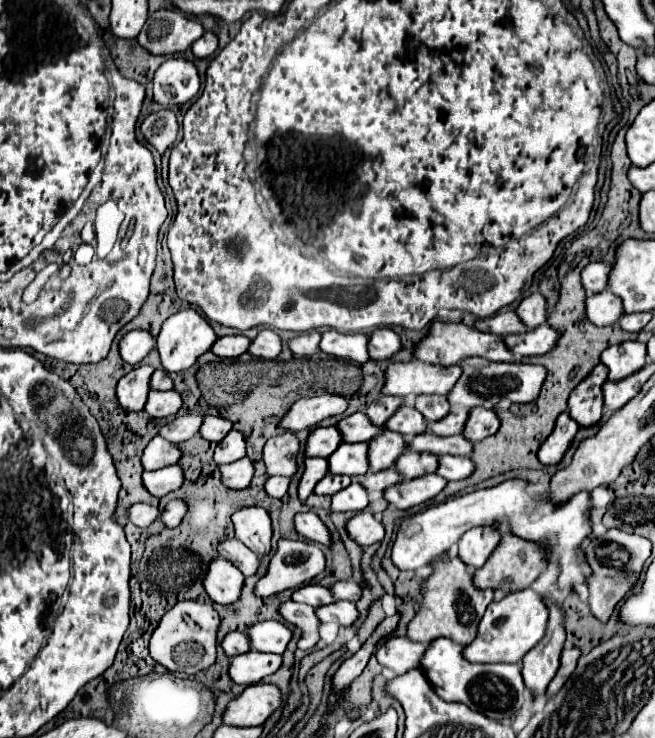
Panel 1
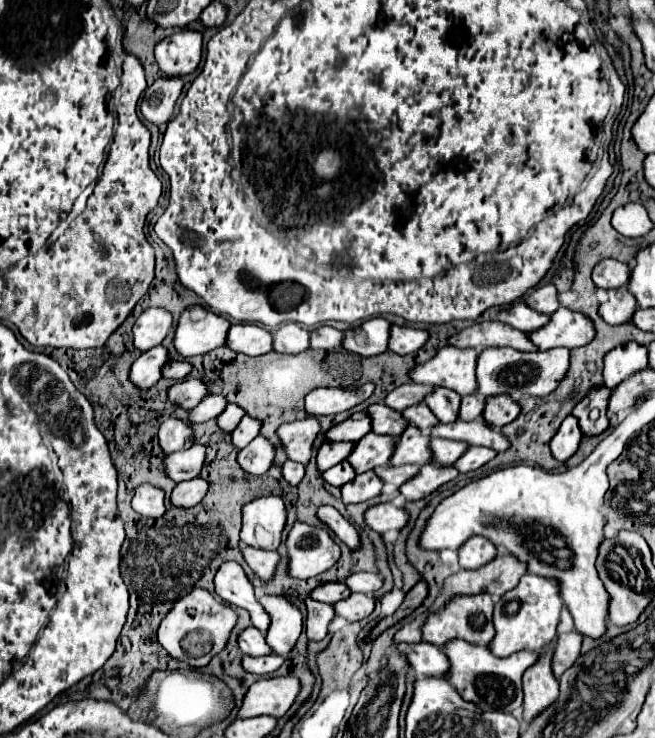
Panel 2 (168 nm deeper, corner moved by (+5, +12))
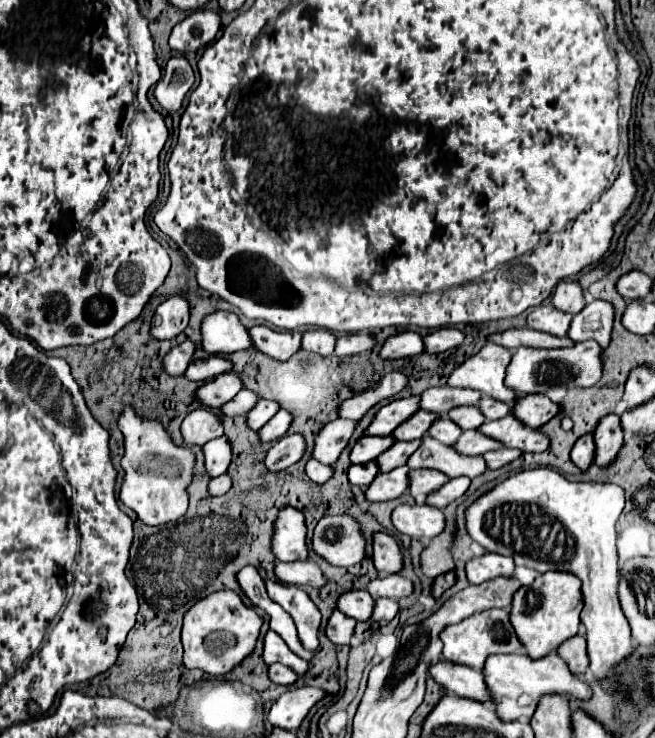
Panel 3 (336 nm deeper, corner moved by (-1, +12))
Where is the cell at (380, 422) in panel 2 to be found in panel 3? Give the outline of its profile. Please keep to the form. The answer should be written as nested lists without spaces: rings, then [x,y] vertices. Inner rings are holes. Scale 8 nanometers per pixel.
[[[421,410],[421,412],[413,414],[409,420],[405,420],[399,428],[395,428],[393,436],[395,436],[397,440],[417,440],[417,438],[421,438],[421,436],[431,428],[431,424],[433,424],[437,418],[439,418],[439,414]]]

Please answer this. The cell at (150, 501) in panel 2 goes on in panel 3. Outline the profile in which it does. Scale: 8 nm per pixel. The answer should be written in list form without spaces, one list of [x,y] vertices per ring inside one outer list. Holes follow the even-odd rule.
[[[127,406],[119,414],[117,424],[125,440],[125,454],[121,460],[121,466],[125,470],[119,494],[121,502],[131,508],[147,526],[175,522],[185,516],[189,506],[187,486],[191,484],[195,474],[195,454],[187,446],[175,446],[171,434],[159,420],[139,418],[133,406]]]

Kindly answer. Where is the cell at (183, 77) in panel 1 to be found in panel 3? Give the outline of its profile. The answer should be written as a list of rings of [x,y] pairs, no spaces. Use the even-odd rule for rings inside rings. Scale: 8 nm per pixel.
[[[199,8],[171,30],[169,46],[181,54],[197,52],[217,36],[219,28],[221,28],[219,12]]]

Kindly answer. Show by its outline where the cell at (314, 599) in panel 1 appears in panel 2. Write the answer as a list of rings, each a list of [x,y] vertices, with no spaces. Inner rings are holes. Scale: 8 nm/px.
[[[323,582],[317,588],[313,588],[309,596],[313,600],[319,600],[319,602],[335,604],[335,602],[339,602],[339,600],[349,596],[349,588],[343,582]]]

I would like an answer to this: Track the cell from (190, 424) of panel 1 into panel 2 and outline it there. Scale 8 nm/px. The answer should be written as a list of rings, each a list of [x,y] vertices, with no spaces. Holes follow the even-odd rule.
[[[207,396],[205,400],[201,400],[201,404],[197,404],[197,408],[189,410],[189,422],[201,424],[201,422],[213,420],[223,412],[225,406],[227,406],[227,400],[223,396]]]

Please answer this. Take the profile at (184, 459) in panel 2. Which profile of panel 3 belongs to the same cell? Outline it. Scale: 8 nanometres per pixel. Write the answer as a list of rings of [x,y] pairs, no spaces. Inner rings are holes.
[[[225,436],[207,442],[203,446],[203,452],[205,452],[205,468],[209,476],[221,476],[227,472],[233,460],[233,454],[231,454],[231,444]]]

